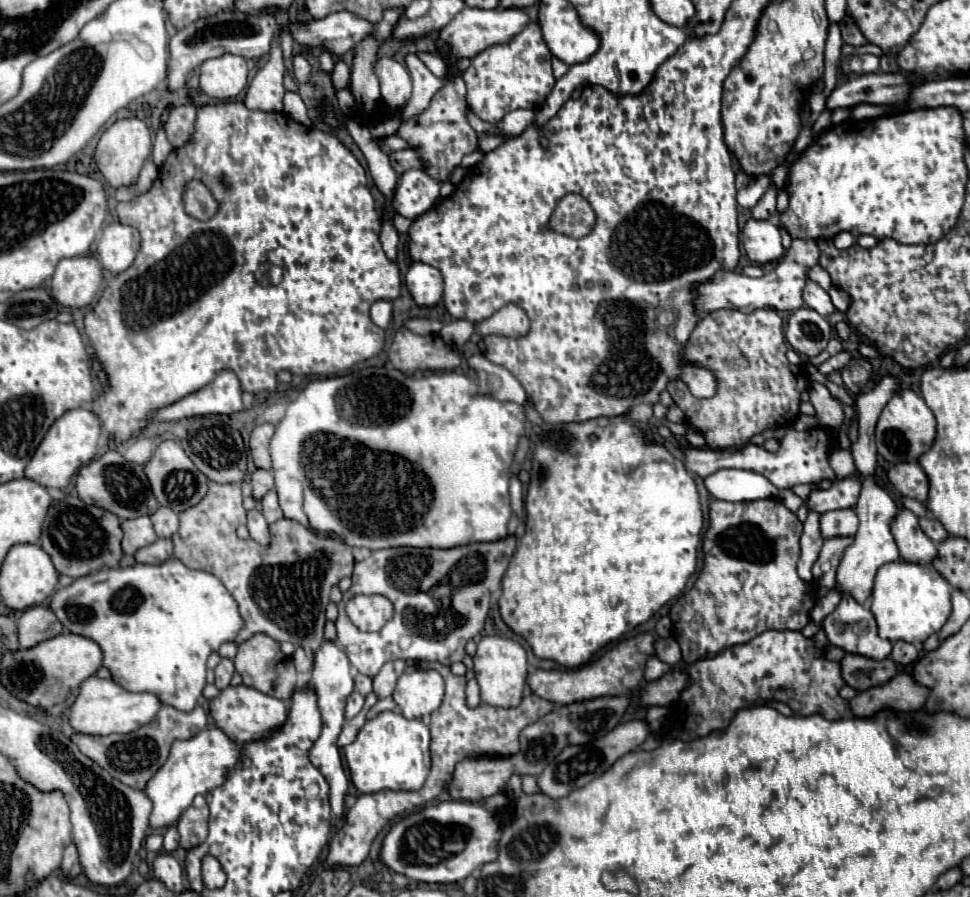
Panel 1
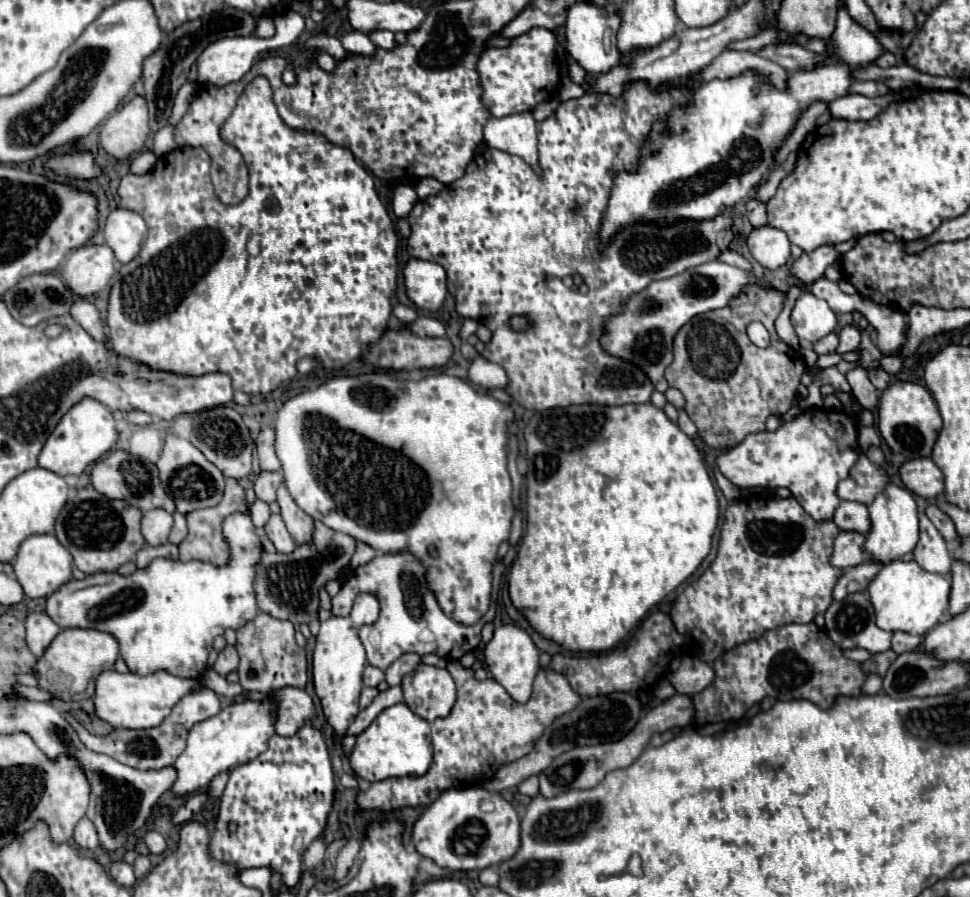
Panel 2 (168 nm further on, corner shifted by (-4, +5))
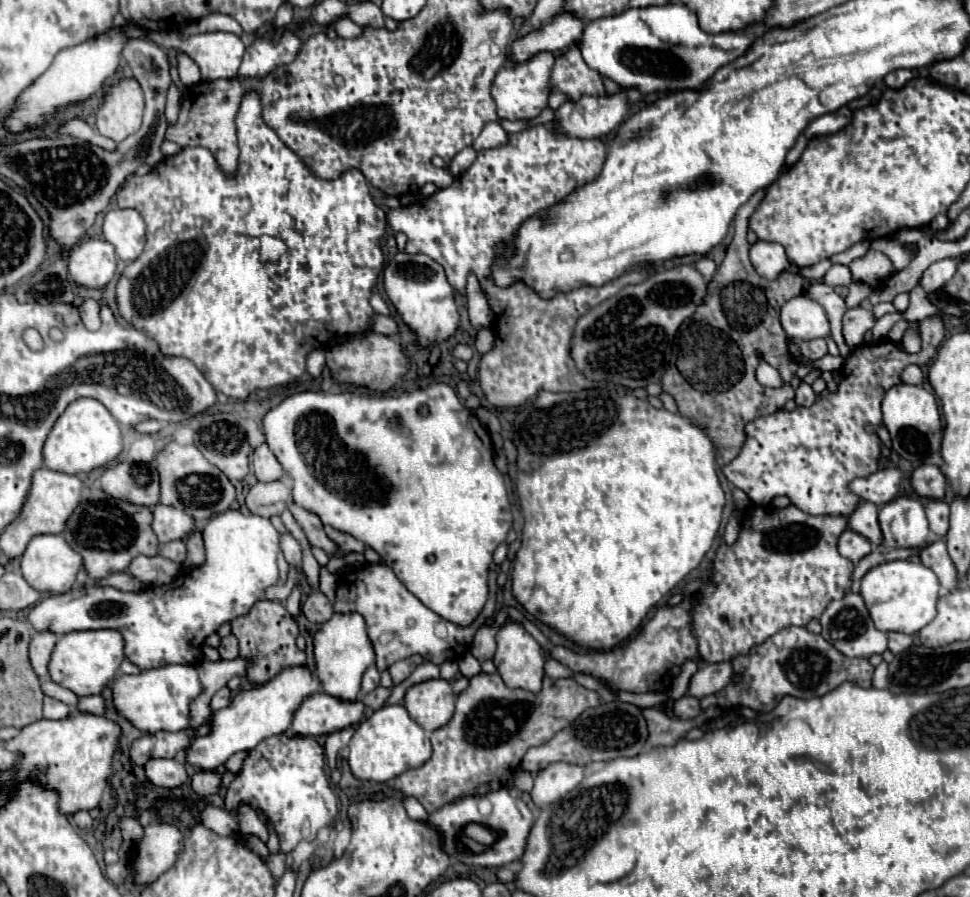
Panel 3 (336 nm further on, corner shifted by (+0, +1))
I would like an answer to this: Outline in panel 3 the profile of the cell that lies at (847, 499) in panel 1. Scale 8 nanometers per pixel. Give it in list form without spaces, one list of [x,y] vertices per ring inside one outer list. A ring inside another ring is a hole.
[[[885,468],[877,470],[871,476],[855,478],[849,484],[849,490],[875,506],[883,506],[897,496],[899,484],[901,484],[901,472],[897,468]]]

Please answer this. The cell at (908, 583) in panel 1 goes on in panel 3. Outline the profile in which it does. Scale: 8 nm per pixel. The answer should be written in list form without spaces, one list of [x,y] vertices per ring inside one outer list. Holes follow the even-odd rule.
[[[909,560],[879,564],[871,568],[861,580],[861,596],[867,604],[875,628],[879,628],[881,632],[917,634],[937,614],[937,600],[939,600],[937,592],[939,580],[935,572],[931,572],[927,566],[919,562],[915,564]]]

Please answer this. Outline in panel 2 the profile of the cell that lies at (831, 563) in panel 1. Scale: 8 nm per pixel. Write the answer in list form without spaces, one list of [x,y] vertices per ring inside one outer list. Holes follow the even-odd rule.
[[[839,532],[833,546],[833,558],[831,564],[837,568],[851,568],[857,564],[863,564],[869,556],[869,552],[863,552],[865,536],[859,532]]]

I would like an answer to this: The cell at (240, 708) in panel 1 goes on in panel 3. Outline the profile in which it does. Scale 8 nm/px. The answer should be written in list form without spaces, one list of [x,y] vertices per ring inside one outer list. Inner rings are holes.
[[[317,692],[301,702],[285,734],[289,738],[331,734],[335,730],[361,722],[363,714],[365,708],[361,702],[343,702],[339,698]]]

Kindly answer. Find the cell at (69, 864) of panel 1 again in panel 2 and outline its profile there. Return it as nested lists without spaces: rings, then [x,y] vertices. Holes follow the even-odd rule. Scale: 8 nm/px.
[[[81,818],[79,824],[75,826],[73,840],[75,840],[79,846],[83,846],[83,848],[95,850],[95,848],[99,846],[99,836],[97,836],[95,824],[93,824],[89,818]]]

